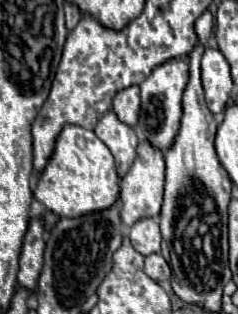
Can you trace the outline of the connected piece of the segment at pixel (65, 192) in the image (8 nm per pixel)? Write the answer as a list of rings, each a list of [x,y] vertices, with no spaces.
[[[63,125],[55,139],[53,153],[37,179],[33,197],[59,217],[79,217],[111,207],[119,197],[119,177],[111,151],[93,131],[77,125]]]

